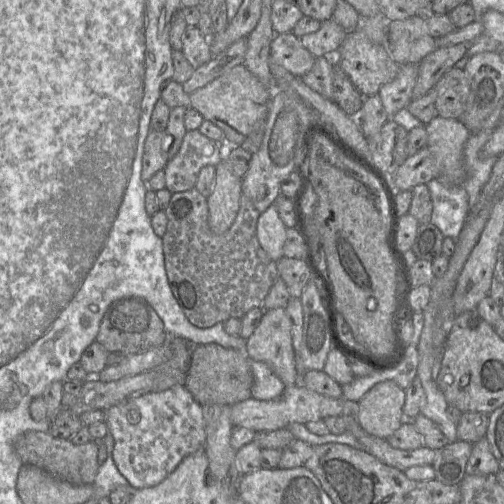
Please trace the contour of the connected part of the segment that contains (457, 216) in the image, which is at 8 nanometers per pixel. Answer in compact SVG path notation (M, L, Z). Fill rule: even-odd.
M438 179L427 184L433 203L431 223L444 237L457 240L469 215L469 196L461 185L444 185Z

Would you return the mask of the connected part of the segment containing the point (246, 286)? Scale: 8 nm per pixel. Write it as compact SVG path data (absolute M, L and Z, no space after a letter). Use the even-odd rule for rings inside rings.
M196 188L173 193L164 212L167 217L167 227L162 238L165 270L173 295L191 324L208 328L230 318L241 319L252 308L262 306L279 275L277 262L268 256L257 238L260 213L248 197L242 193L235 221L225 233L219 235L209 227L207 198Z

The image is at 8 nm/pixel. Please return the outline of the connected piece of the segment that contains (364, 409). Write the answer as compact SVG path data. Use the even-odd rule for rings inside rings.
M393 381L373 386L357 402L357 421L370 435L387 439L404 422L405 390Z

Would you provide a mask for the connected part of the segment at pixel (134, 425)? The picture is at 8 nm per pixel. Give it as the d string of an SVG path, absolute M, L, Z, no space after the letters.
M185 385L116 404L105 411L105 422L114 439L114 462L135 489L157 486L185 457L205 450L203 406L195 401Z

